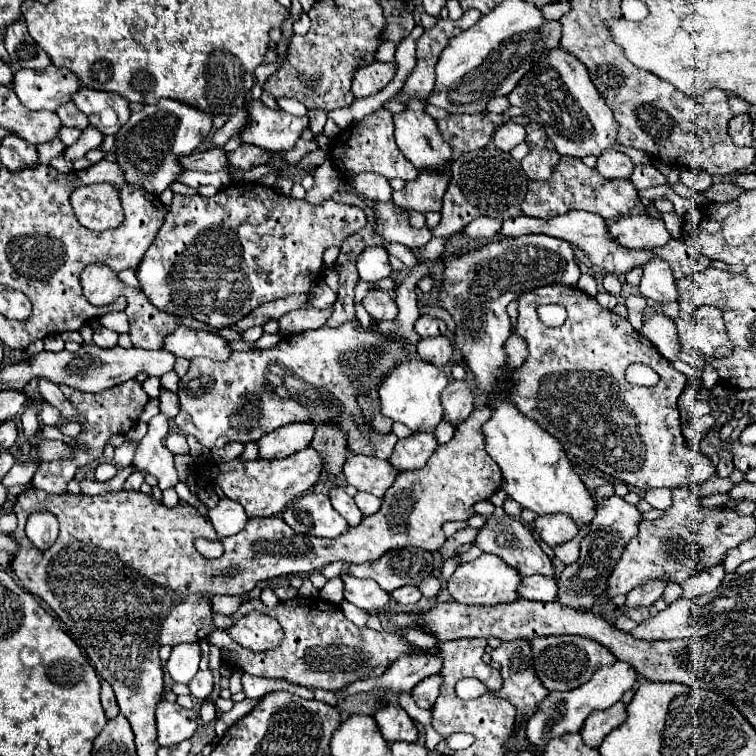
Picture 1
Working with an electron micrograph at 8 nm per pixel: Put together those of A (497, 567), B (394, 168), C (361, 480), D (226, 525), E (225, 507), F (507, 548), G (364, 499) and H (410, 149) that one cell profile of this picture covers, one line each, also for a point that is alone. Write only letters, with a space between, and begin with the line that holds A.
A
B
C
D E
F
G
H

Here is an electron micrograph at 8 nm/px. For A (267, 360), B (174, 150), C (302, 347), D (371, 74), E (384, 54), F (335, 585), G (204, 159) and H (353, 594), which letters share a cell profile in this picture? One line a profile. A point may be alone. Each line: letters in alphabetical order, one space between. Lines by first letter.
A C
B
D
E
F
G
H

